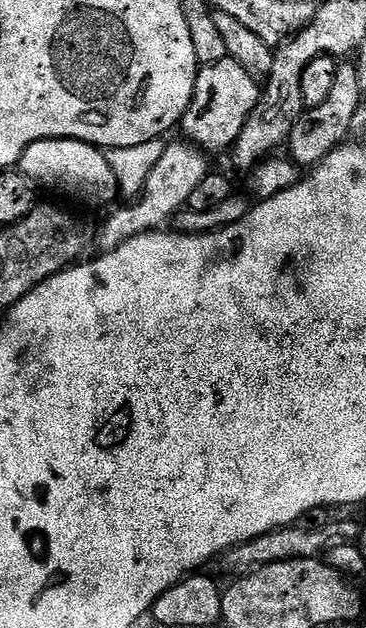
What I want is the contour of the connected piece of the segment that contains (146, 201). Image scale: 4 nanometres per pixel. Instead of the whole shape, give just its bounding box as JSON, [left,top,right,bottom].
[99,142,209,252]

